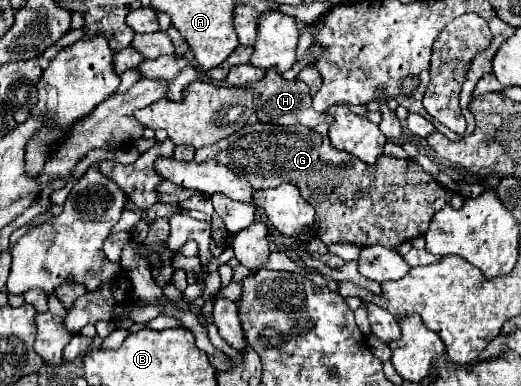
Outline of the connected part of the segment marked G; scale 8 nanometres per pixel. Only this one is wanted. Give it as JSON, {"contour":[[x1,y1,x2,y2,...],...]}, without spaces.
{"contour":[[256,122,240,128,214,146,196,150,194,160,222,162,232,172,244,176,254,190,272,188,282,182,298,184,304,200,316,210,316,226,320,230,316,236,326,246,350,242,360,248,382,244,396,250,402,242,426,234,432,216,446,204,456,210,464,204,460,194,448,192,414,160,382,155,368,170,362,160,336,150,328,136,320,136,304,126,284,128]]}

